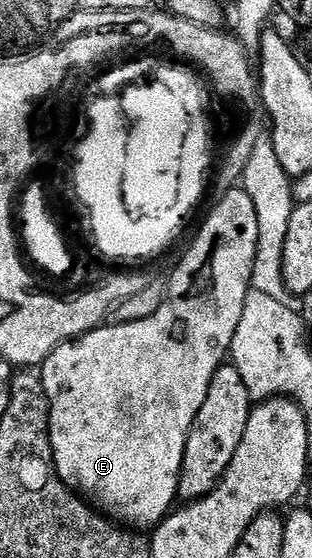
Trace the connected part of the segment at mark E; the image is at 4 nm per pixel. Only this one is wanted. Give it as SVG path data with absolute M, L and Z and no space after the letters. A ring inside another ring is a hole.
M232 189L221 199L216 199L214 205L216 208L201 225L196 240L181 257L172 280L167 280L164 300L162 305L158 305L158 313L154 313L154 317L146 317L146 321L133 323L101 325L96 330L88 331L54 349L54 353L50 353L50 357L42 365L42 378L48 398L48 432L52 442L52 460L56 462L56 472L60 474L61 481L81 496L89 500L96 499L95 506L105 516L137 533L148 533L159 527L160 522L173 510L172 502L177 502L176 490L182 473L182 457L186 453L186 437L194 425L194 417L198 417L198 409L202 409L202 401L206 401L206 393L214 373L219 367L225 366L229 358L234 333L238 333L238 321L242 321L246 297L253 290L252 270L258 241L258 217L255 216L254 202L243 189Z

